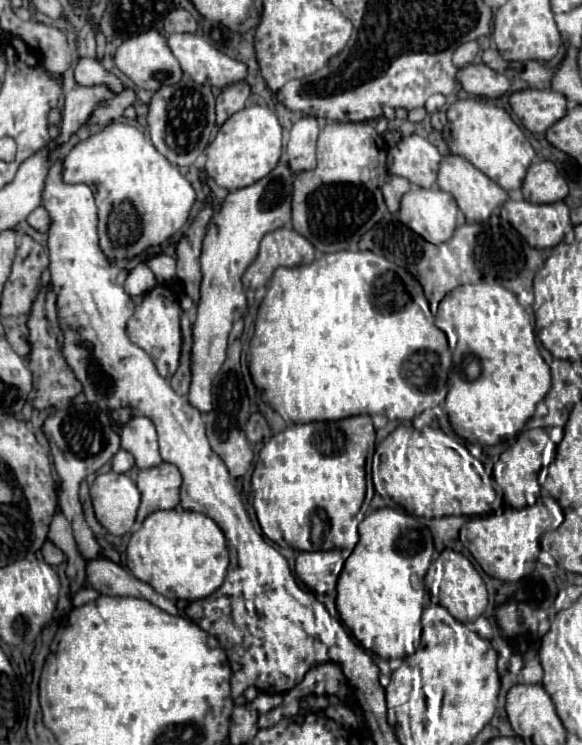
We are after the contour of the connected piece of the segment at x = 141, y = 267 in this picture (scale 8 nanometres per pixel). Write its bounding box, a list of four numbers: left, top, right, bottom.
[124,264,156,296]

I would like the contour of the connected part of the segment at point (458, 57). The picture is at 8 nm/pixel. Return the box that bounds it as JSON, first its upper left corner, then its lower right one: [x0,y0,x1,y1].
[452,42,480,68]

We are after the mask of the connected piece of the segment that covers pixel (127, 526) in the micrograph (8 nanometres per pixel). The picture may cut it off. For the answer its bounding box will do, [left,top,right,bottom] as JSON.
[90,474,140,536]

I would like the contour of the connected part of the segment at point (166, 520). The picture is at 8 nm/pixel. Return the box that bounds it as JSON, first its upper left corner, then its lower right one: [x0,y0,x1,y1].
[126,508,228,600]

